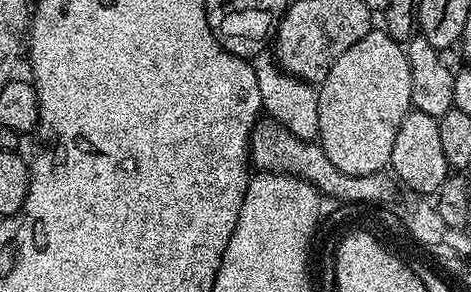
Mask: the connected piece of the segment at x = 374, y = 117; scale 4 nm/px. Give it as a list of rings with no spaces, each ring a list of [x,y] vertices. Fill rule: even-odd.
[[[374,28],[364,36],[364,40],[356,40],[336,64],[328,71],[328,76],[317,87],[318,91],[318,136],[323,152],[340,168],[340,172],[351,176],[364,176],[385,171],[390,164],[392,146],[396,144],[396,134],[400,132],[400,124],[404,124],[404,116],[412,107],[412,68],[406,55],[405,45],[397,42],[386,33],[385,29]]]

